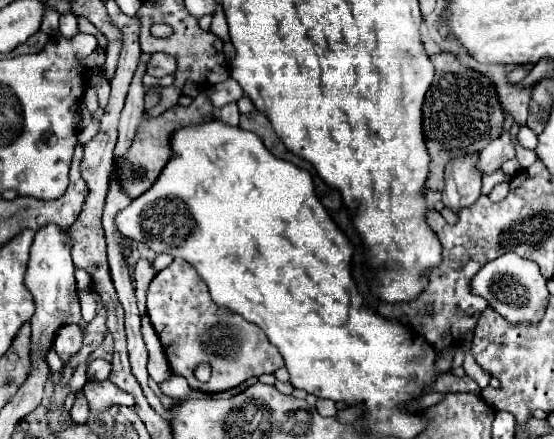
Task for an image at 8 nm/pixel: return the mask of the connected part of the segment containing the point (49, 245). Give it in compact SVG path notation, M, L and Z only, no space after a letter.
M45 224L41 230L37 230L33 246L31 246L31 258L25 274L25 284L29 292L33 294L35 300L35 314L31 318L31 336L30 359L37 360L45 352L41 352L37 346L43 346L45 350L52 345L53 334L62 323L74 323L79 325L83 332L87 323L81 318L81 304L73 298L75 294L75 266L71 262L71 246L67 244L69 234L61 230L57 224Z

